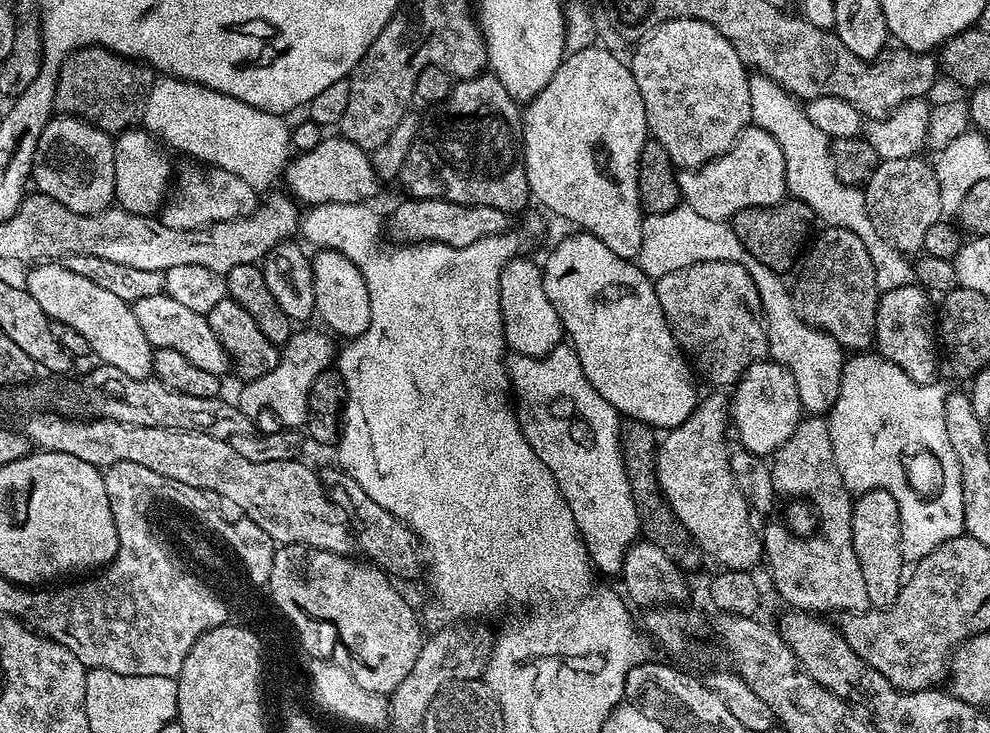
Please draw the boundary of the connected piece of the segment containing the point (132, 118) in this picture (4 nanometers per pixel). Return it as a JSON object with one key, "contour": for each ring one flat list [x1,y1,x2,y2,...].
{"contour":[[79,48,62,62,60,80,56,83,55,111,65,116,78,116,81,120,87,120,95,128,100,128,109,134,127,132,143,121,146,114,146,98,150,98,153,83,153,69,141,61,127,60,117,52,105,48]]}

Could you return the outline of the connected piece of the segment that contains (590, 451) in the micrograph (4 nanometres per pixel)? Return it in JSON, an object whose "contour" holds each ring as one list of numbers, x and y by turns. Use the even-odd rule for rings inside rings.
{"contour":[[562,342,545,356,513,355,506,367,522,434,554,474,554,482,558,482,570,514,574,514,593,569,619,577,628,548,641,535,638,510,620,453,621,417,590,386,571,343]]}

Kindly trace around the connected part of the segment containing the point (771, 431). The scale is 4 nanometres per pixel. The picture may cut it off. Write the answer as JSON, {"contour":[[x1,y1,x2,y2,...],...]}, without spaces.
{"contour":[[765,358,758,363,752,363,740,376,733,387,734,394,730,396,730,420,737,432,741,447,758,456,773,455,777,449,785,444,794,430,800,424,803,408,798,398,798,386,794,382,794,376,786,366,771,359]]}

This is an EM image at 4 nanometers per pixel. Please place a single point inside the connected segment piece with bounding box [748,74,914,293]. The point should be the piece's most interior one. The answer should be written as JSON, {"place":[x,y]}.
{"place":[810,175]}

